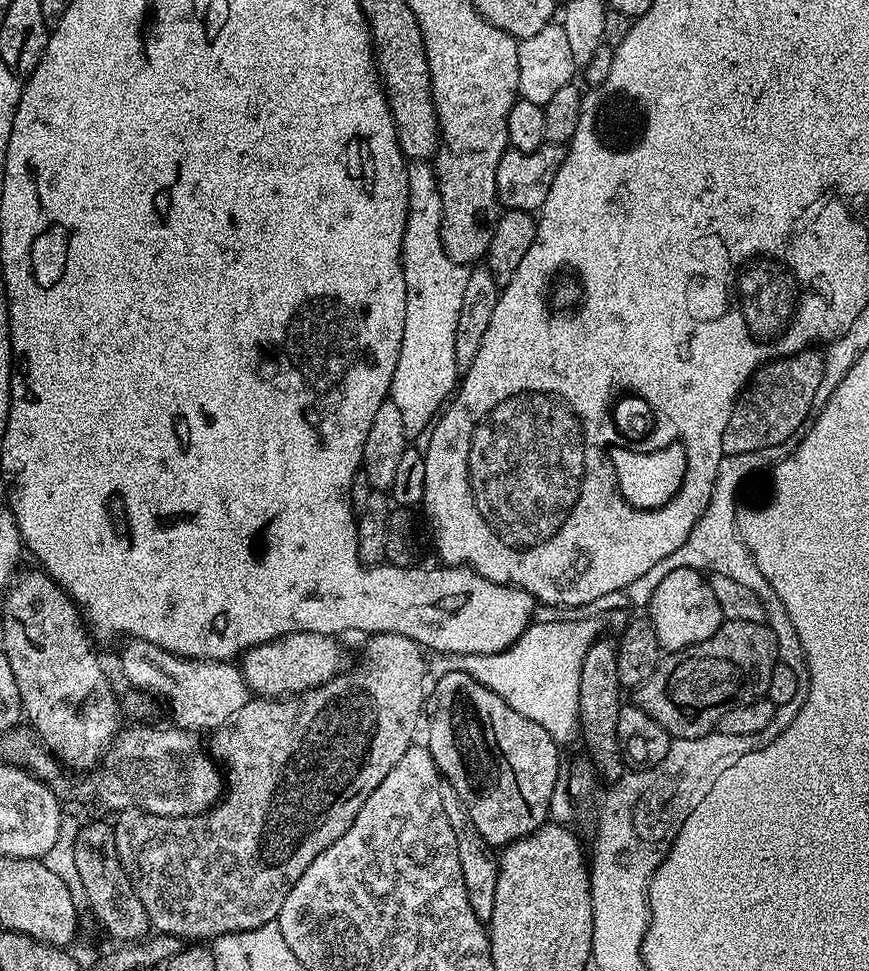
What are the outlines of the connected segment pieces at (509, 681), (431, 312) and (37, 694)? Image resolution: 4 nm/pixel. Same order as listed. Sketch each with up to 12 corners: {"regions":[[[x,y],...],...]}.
{"regions":[[[596,620],[534,622],[506,650],[461,656],[556,743],[577,739]],[[408,164],[406,330],[390,398],[423,437],[458,384],[469,265],[440,237],[435,167]],[[8,586],[2,654],[41,744],[93,768],[120,706],[71,596]]]}

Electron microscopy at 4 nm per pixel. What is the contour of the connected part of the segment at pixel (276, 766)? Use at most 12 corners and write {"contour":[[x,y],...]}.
{"contour":[[425,649],[250,698],[206,814],[119,813],[157,933],[273,923],[413,747]]}

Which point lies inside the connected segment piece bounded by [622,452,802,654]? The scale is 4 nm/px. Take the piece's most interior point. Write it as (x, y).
(715, 546)

